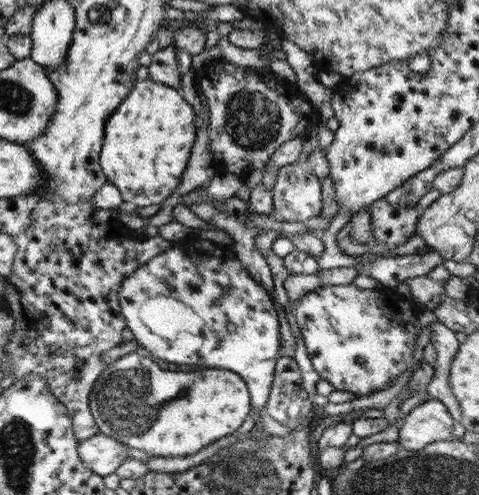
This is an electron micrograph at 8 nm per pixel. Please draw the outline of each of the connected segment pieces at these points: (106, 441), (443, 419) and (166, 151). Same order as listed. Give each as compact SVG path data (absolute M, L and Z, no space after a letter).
M99 433L77 443L79 460L93 474L101 477L113 473L120 462L128 458L126 449L125 445L117 443L115 439Z
M429 398L401 418L396 442L406 450L421 450L436 441L450 441L452 426L446 407Z
M149 78L134 81L122 100L103 128L103 146L99 152L101 172L119 188L122 202L131 202L131 206L138 208L159 205L177 189L187 166L196 131L192 106L178 89Z

